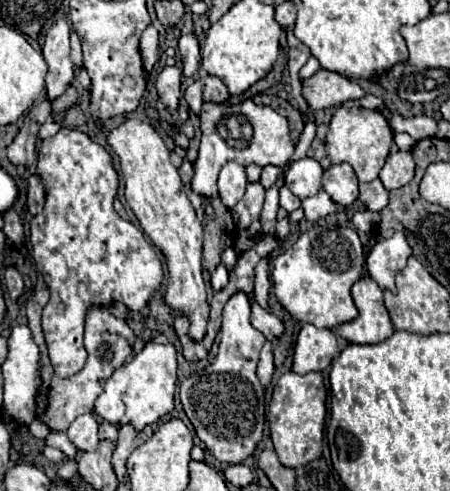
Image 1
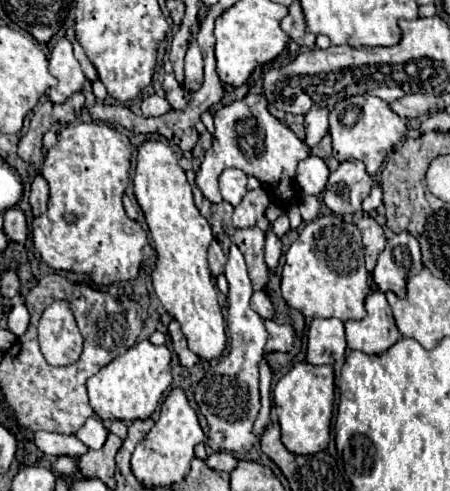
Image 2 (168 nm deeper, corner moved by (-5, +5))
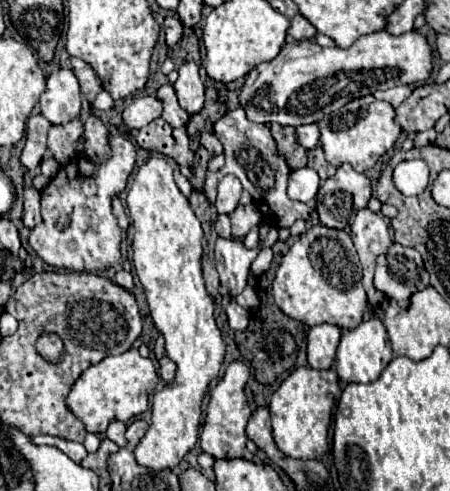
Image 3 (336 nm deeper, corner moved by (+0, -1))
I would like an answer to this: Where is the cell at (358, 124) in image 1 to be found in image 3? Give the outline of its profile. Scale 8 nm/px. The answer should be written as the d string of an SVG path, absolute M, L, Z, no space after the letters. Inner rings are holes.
M371 94L351 100L341 110L325 116L317 124L321 130L321 146L323 146L327 162L333 164L335 168L349 162L357 172L371 170L377 164L377 160L389 148L393 148L395 140L401 134L401 128L395 122L393 106L389 106L389 102L381 102L381 100L373 98Z

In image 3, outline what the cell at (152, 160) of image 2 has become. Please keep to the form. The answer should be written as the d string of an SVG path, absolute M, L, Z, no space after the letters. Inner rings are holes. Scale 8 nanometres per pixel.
M151 156L135 174L131 190L127 194L127 208L131 216L131 224L135 228L133 234L133 268L143 286L145 298L149 302L149 312L153 318L155 328L165 338L167 356L177 364L177 374L171 384L167 384L161 392L155 392L151 400L151 426L145 432L143 440L135 448L137 462L151 470L165 470L175 468L183 456L197 444L197 426L201 422L201 404L207 394L209 384L217 378L223 356L225 344L221 338L221 330L215 324L213 316L213 300L209 298L201 274L201 224L193 214L189 200L181 194L173 180L173 168L163 156Z

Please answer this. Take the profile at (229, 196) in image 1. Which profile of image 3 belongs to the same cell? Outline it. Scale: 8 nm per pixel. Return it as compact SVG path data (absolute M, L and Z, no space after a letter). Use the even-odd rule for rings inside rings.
M225 176L219 182L217 188L217 200L215 200L215 208L219 214L231 214L241 198L241 182L237 176Z

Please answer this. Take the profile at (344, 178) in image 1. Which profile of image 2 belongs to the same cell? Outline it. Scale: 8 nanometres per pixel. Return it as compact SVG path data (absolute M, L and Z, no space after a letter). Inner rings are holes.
M346 160L330 172L324 202L334 214L352 214L362 208L362 200L370 194L372 178L360 160Z

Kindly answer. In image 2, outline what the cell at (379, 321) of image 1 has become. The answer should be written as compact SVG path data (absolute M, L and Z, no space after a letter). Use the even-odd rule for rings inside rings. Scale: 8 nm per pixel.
M370 290L366 296L366 312L366 318L360 322L346 322L348 348L380 354L402 338L382 290Z

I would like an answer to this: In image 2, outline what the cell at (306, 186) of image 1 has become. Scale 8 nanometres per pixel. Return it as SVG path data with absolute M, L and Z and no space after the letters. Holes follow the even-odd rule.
M308 156L298 164L296 186L302 194L320 194L328 182L328 166L318 156Z

